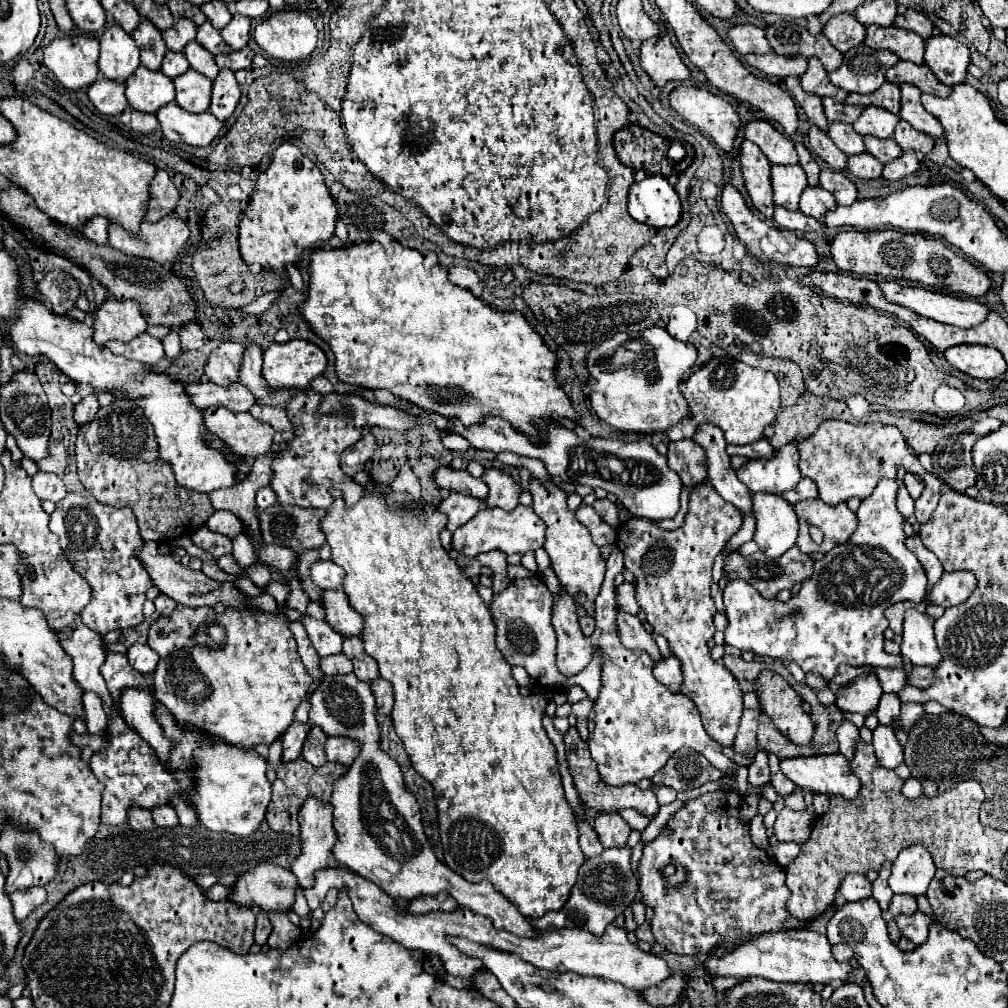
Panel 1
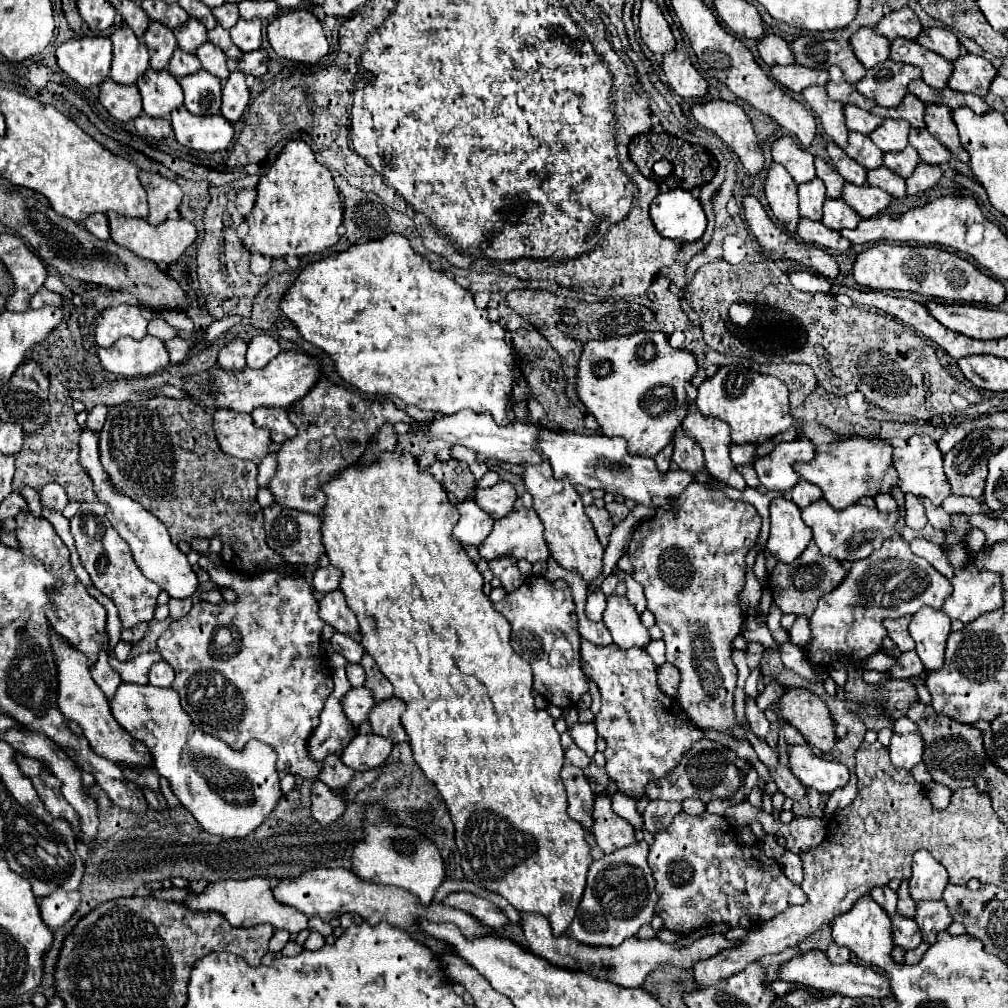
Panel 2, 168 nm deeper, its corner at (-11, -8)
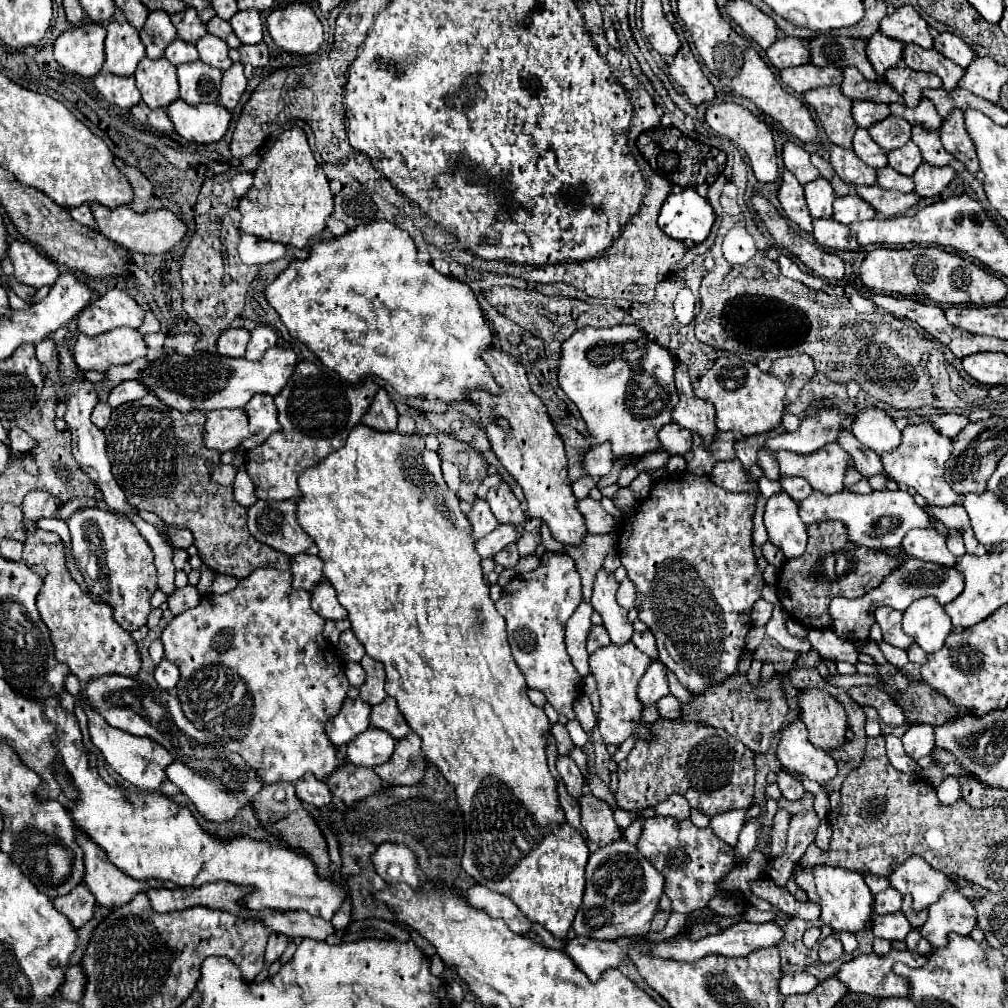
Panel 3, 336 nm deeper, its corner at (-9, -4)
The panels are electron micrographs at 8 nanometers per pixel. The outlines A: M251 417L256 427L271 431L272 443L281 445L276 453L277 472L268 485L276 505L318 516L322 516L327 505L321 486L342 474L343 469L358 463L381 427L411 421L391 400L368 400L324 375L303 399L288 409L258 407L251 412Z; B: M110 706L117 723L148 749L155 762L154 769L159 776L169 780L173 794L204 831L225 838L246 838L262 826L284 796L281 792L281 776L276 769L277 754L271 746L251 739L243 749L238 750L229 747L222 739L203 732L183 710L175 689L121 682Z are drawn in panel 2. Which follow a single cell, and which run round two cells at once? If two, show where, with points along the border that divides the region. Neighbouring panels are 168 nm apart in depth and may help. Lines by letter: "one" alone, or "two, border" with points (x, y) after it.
A: two, border (286, 409), (287, 416), (296, 428), (296, 432), (281, 445)
B: one

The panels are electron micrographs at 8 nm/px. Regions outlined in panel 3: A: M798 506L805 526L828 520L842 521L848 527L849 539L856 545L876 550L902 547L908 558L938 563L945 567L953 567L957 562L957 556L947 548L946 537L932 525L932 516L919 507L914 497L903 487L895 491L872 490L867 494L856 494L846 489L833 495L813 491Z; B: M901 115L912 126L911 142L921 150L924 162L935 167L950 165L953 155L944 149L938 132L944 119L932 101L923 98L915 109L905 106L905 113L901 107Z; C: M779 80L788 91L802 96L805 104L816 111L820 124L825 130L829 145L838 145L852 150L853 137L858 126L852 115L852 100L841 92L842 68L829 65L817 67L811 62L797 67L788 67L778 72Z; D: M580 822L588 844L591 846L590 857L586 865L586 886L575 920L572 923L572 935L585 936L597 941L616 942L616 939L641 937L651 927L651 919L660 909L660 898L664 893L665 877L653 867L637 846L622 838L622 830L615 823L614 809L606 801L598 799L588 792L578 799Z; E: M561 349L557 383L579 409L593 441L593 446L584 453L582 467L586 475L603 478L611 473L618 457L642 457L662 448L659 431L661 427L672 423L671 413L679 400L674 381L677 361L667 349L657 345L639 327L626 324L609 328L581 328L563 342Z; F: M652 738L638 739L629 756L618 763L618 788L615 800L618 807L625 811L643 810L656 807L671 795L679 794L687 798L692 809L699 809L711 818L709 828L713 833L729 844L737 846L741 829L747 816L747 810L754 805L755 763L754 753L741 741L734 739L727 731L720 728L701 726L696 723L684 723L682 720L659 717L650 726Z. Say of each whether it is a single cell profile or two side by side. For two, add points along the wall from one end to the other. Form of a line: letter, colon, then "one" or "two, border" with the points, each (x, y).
A: two, border (932, 526), (911, 529), (902, 538), (900, 546)
B: two, border (912, 126), (917, 124), (937, 130)
C: two, border (839, 86), (825, 85), (819, 88), (812, 88), (802, 96)
D: two, border (621, 838), (613, 840), (605, 846), (591, 847)
E: two, border (593, 443), (606, 442), (609, 445), (609, 449), (618, 456)
F: two, border (746, 810), (727, 810), (719, 812), (711, 818)

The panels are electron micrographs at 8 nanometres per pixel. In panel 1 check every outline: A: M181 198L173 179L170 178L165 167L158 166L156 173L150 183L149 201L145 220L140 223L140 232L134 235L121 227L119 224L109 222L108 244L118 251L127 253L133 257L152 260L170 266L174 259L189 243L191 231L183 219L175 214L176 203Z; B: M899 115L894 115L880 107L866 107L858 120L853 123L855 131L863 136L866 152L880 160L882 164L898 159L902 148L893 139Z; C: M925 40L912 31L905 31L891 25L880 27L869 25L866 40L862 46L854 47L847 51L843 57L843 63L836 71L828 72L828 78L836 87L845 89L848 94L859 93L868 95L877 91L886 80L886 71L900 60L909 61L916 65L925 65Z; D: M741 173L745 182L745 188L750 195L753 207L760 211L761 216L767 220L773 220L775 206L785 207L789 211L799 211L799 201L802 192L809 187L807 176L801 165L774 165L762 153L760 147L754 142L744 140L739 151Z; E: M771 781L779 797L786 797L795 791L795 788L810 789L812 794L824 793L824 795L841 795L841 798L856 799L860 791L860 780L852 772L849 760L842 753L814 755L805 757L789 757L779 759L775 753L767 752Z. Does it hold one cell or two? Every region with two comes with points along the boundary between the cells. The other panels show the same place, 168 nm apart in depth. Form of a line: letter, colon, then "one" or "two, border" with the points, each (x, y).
A: two, border (173, 212), (166, 214), (158, 220), (145, 220)
B: two, border (863, 136), (869, 134), (879, 138), (892, 138)
C: two, border (863, 45), (876, 49), (891, 50), (900, 59)
D: two, border (771, 164), (770, 180), (772, 198), (775, 205)
E: two, border (780, 760), (780, 770), (797, 786)

